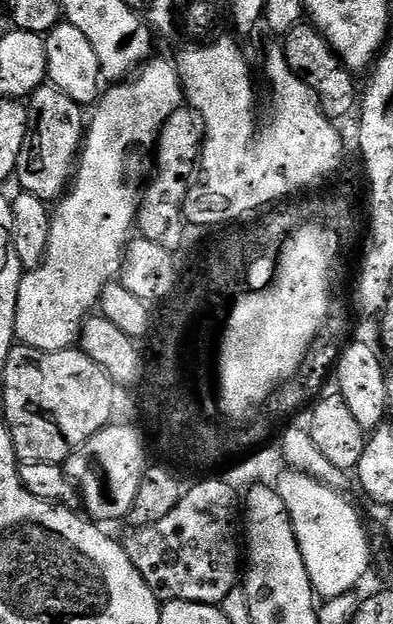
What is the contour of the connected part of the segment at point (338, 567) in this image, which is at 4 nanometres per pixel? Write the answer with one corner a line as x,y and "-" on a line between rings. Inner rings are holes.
294,472
291,475
284,495
315,595
322,600
344,596
355,590
360,578
372,570
366,526
345,493
326,486
308,474

